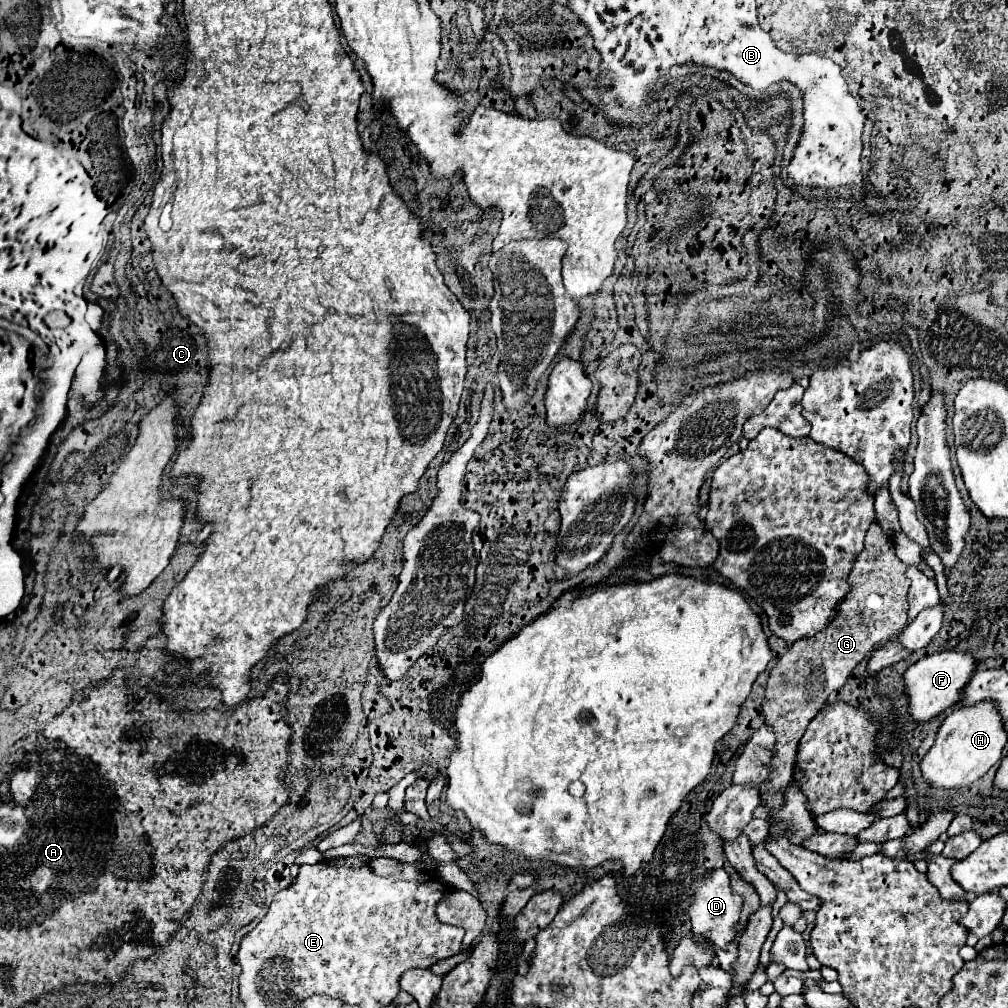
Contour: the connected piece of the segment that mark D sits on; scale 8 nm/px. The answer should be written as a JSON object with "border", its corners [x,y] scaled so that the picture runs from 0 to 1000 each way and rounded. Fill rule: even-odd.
{"border":[[[706,862],[702,866],[698,866],[696,876],[692,880],[692,884],[688,886],[688,894],[683,900],[683,908],[685,908],[685,916],[687,922],[700,922],[702,924],[702,932],[714,939],[720,941],[724,936],[730,934],[730,930],[734,930],[734,926],[738,924],[738,920],[732,920],[734,914],[734,904],[736,904],[736,890],[730,888],[724,880],[724,870],[718,862]]]}

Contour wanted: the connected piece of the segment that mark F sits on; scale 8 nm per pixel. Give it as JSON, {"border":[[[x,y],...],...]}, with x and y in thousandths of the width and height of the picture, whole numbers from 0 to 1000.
{"border":[[[935,646],[919,650],[911,658],[907,658],[897,668],[899,688],[903,691],[903,709],[907,711],[907,715],[921,715],[931,707],[938,705],[940,701],[946,701],[950,695],[954,695],[956,680],[960,680],[960,676],[964,674],[966,664],[968,664],[968,652],[956,646]]]}

